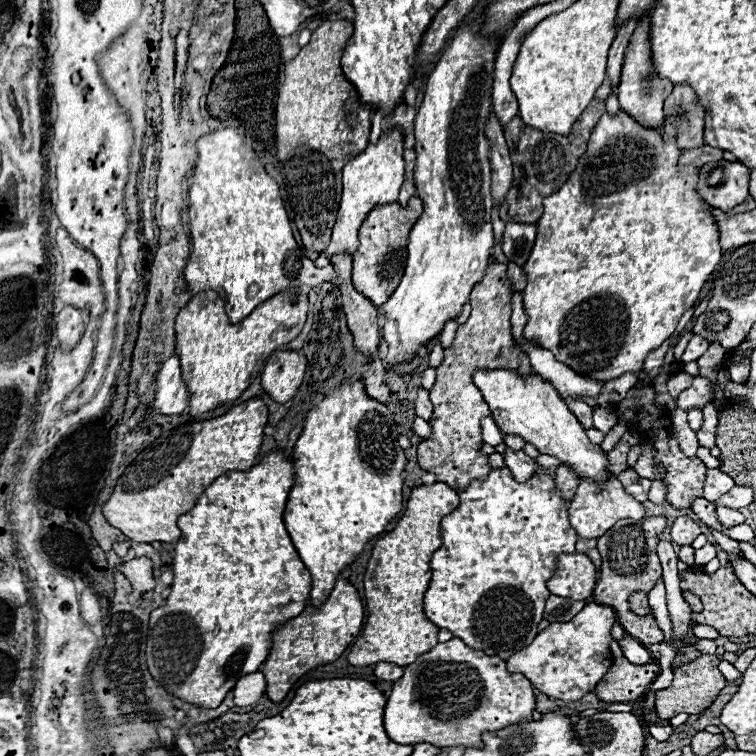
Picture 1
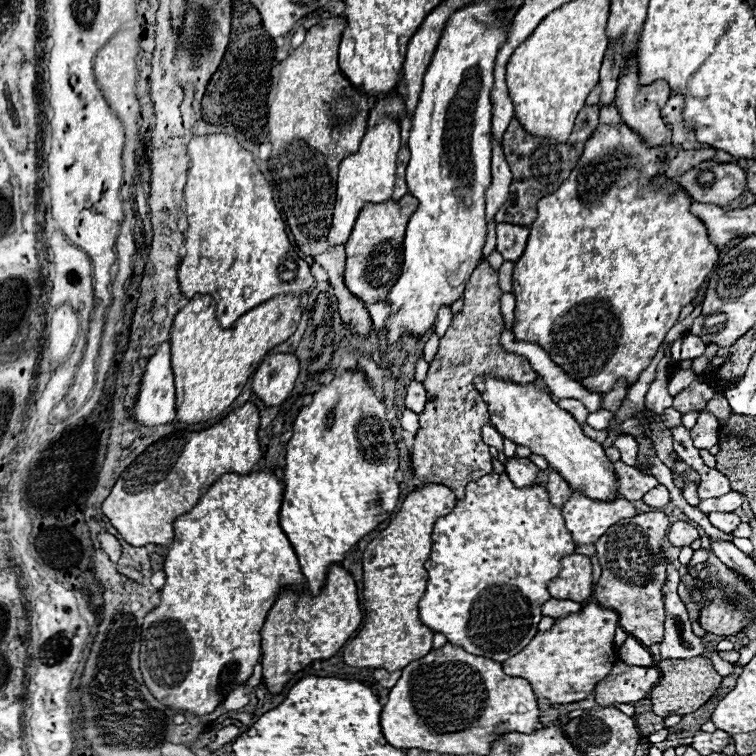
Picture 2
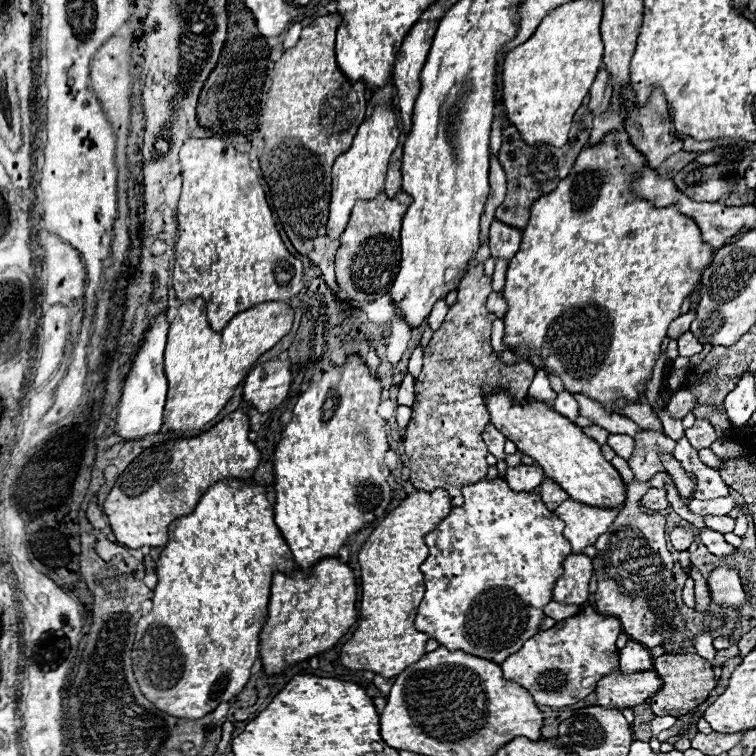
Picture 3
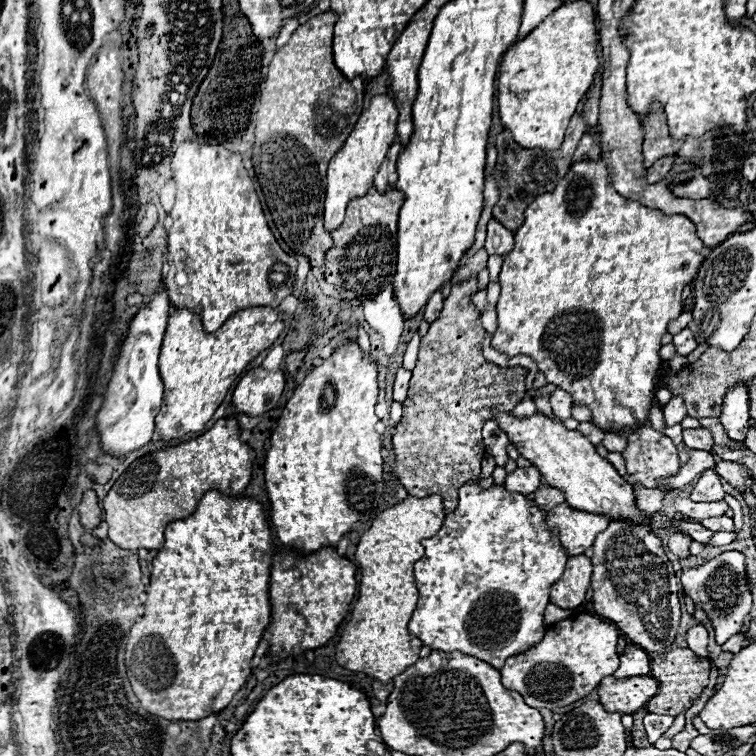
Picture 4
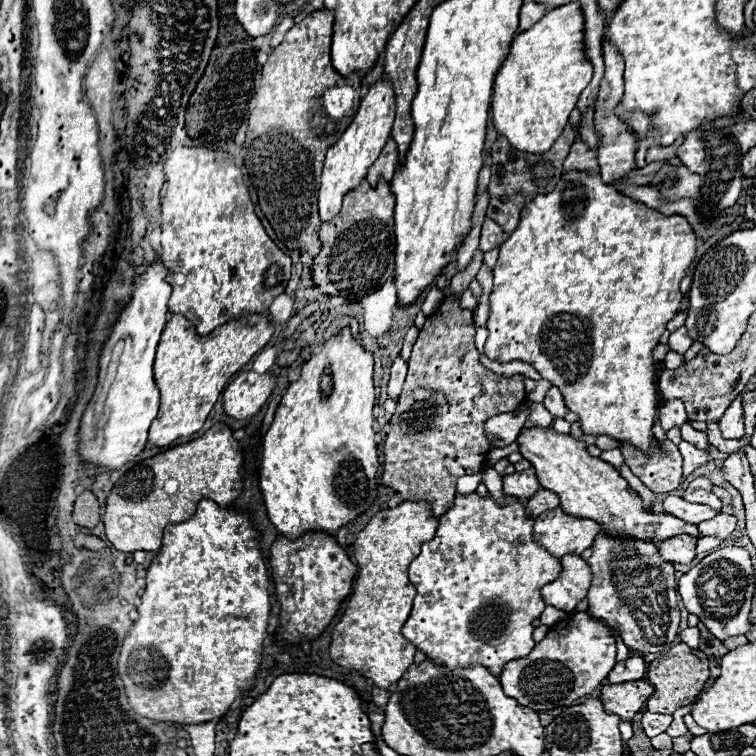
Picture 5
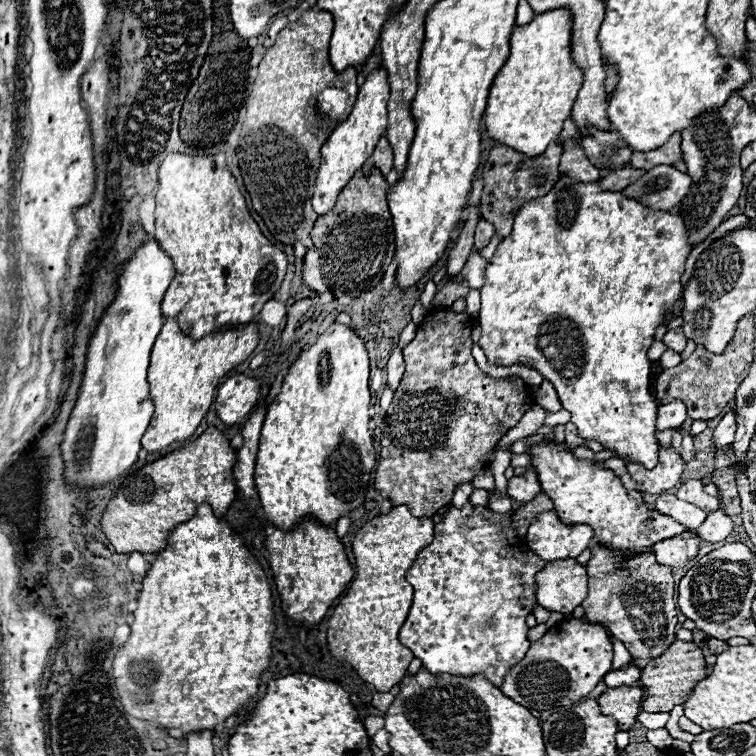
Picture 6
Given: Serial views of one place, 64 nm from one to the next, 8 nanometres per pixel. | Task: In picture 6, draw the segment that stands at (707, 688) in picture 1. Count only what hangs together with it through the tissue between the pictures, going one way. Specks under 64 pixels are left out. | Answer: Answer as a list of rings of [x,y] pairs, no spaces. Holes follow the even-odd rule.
[[[676,640],[662,656],[654,658],[640,670],[640,686],[646,692],[642,700],[644,712],[670,712],[672,706],[682,704],[686,700],[688,692],[692,692],[696,680],[702,680],[706,676],[706,662],[702,650],[694,642]]]

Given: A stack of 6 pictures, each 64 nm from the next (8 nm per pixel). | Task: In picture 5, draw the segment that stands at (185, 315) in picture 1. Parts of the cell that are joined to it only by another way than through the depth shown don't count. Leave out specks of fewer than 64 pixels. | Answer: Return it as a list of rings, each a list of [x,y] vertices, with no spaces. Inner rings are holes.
[[[180,314],[170,316],[170,320],[166,322],[166,328],[160,336],[160,342],[156,348],[156,358],[154,358],[154,382],[160,390],[160,410],[148,430],[148,446],[168,446],[176,438],[198,432],[202,428],[204,420],[208,418],[212,406],[218,402],[224,386],[228,384],[228,380],[234,378],[232,374],[238,372],[246,362],[250,362],[250,358],[270,340],[272,332],[274,332],[274,326],[268,324],[266,314],[242,316],[240,320],[222,324],[220,328],[211,332],[210,336],[198,336],[196,328],[192,328],[192,324],[188,324],[188,320],[184,316],[180,316]]]

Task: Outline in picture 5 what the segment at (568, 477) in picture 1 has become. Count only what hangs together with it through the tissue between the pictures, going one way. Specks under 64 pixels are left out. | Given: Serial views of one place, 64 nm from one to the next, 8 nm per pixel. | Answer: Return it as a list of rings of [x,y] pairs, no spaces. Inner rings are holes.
[[[540,490],[540,492],[536,492],[536,496],[532,496],[532,500],[528,500],[526,512],[532,514],[532,516],[540,516],[542,512],[552,510],[556,506],[558,506],[556,494],[554,492],[548,492],[548,490]]]

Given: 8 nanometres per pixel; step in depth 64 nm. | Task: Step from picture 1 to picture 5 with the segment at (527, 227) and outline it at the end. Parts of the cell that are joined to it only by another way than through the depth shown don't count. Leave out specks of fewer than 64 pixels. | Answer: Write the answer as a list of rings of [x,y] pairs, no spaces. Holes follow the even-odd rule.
[[[486,218],[484,224],[482,224],[480,246],[478,246],[478,250],[488,252],[488,250],[492,250],[492,248],[500,248],[500,242],[504,242],[506,238],[508,238],[508,234],[504,234],[502,228],[500,228],[496,222],[492,222],[492,220]]]

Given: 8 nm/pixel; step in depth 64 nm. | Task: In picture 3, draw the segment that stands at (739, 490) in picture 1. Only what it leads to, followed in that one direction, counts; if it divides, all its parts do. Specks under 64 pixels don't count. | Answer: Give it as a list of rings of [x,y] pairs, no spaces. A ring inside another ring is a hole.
[[[726,496],[716,500],[688,500],[686,506],[698,516],[724,516],[734,508],[734,502],[736,500],[732,496]]]

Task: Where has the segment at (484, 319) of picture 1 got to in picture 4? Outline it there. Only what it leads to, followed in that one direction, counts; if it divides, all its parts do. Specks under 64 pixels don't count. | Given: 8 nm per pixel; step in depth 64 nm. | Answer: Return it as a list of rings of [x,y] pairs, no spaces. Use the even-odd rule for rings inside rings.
[[[476,276],[464,280],[462,284],[454,284],[450,296],[444,300],[444,308],[438,320],[430,322],[426,336],[422,336],[416,368],[412,370],[408,384],[408,396],[402,402],[402,418],[394,426],[392,436],[394,460],[390,464],[390,476],[394,476],[408,490],[408,496],[442,496],[446,514],[452,512],[452,508],[458,504],[458,488],[466,480],[478,476],[480,462],[486,454],[486,446],[480,434],[484,422],[496,412],[510,412],[526,396],[526,368],[500,368],[482,356],[482,338],[486,330],[480,326],[480,312],[470,304],[472,292],[478,292]]]

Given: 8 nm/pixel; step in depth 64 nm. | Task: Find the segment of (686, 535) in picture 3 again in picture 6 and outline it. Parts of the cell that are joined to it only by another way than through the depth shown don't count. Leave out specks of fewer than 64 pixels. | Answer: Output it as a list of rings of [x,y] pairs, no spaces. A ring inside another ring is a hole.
[[[682,532],[668,540],[656,542],[652,546],[652,552],[656,554],[658,564],[668,568],[682,568],[696,558],[700,542],[702,540],[694,532]]]

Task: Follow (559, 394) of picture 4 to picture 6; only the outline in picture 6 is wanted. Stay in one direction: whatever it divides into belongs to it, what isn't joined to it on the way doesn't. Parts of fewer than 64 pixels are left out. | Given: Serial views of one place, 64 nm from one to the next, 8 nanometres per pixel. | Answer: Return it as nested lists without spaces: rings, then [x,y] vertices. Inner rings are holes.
[[[544,380],[544,382],[540,384],[536,404],[540,404],[546,412],[558,412],[558,410],[562,410],[562,404],[560,404],[560,400],[558,400],[558,394],[556,394],[554,386],[552,386],[548,380]]]

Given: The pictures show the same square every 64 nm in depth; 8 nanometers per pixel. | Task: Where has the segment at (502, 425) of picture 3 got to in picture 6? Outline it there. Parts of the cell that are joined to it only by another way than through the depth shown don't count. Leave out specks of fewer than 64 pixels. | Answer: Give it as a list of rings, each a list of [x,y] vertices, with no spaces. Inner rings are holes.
[[[534,444],[528,448],[532,454],[532,464],[538,472],[542,492],[554,502],[554,512],[560,522],[566,526],[586,524],[594,530],[594,540],[612,550],[620,550],[622,556],[634,556],[640,552],[648,552],[652,544],[672,538],[688,528],[680,528],[668,516],[660,516],[656,510],[650,510],[638,492],[630,492],[622,486],[622,482],[606,468],[596,466],[592,460],[576,460],[572,450],[562,444]]]

